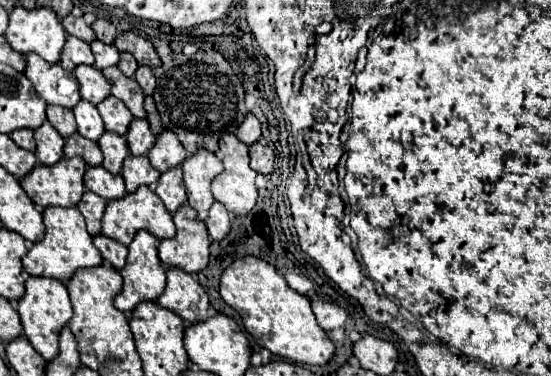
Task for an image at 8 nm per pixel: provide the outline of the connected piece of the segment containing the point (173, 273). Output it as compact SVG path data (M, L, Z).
M168 268L168 284L158 298L158 304L176 312L186 322L198 322L208 316L208 296L192 274L178 268Z

